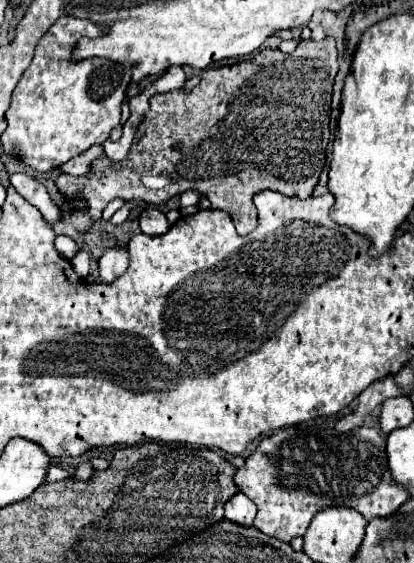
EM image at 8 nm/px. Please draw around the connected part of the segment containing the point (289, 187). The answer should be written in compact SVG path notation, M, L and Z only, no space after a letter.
M326 37L322 41L304 39L290 55L278 49L264 49L252 55L252 59L238 61L228 69L208 67L202 71L202 81L190 93L170 91L150 97L150 111L138 125L130 155L124 161L112 163L108 157L104 157L100 163L96 163L96 167L92 167L92 177L60 175L56 179L56 185L66 201L80 193L88 205L82 211L64 213L62 221L52 225L54 231L58 235L66 233L76 239L102 217L104 207L116 197L124 201L142 199L148 203L164 203L170 197L192 189L208 197L212 209L230 213L236 231L240 235L248 235L258 221L252 201L256 193L268 189L288 197L308 199L318 185L318 177L326 159L326 145L330 139L328 121L332 85L338 71L336 57L338 51L334 37Z

